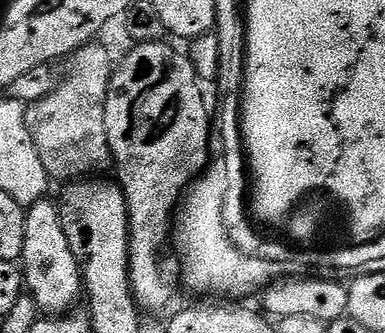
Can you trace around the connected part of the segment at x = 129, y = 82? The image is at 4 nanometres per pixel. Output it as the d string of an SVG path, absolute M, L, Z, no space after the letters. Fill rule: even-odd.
M152 40L149 44L131 45L132 49L125 54L124 57L119 57L118 63L113 67L112 77L110 78L110 86L106 94L106 134L110 142L110 150L112 151L112 158L114 161L114 172L116 168L115 179L124 191L126 206L128 207L129 216L129 282L132 284L133 298L136 300L136 305L145 313L148 312L164 312L172 304L172 299L176 296L176 284L178 286L177 277L172 277L172 272L166 265L160 261L160 251L164 248L170 240L170 233L174 228L174 217L177 215L178 209L188 189L200 174L208 167L210 153L208 150L208 141L212 134L212 122L214 119L213 113L208 112L208 100L204 97L205 85L202 83L198 70L194 70L192 65L191 55L180 52L175 52L170 45L164 44L160 40Z

